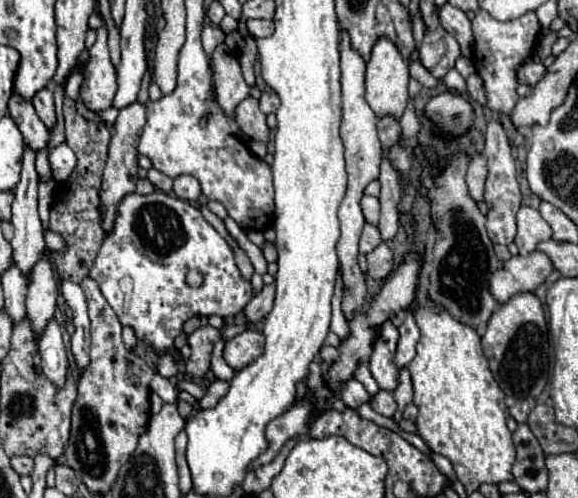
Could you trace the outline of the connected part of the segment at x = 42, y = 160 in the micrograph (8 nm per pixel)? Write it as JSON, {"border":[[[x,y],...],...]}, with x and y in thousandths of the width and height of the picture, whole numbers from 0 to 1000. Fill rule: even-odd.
{"border":[[[67,299],[67,303],[64,303],[64,347],[67,347],[67,359],[71,359],[71,363],[92,363],[81,311],[85,311],[81,299]]]}

